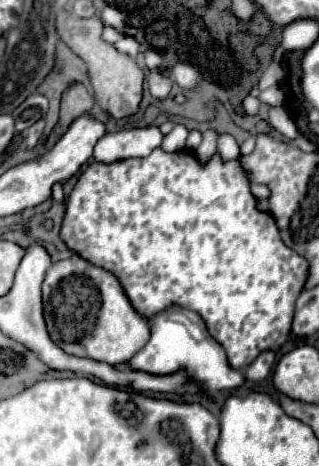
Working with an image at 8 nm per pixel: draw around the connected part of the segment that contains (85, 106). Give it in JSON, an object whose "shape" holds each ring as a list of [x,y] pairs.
{"shape":[[[72,83],[72,85],[64,91],[62,107],[60,107],[60,121],[58,121],[58,125],[54,127],[54,131],[50,133],[50,137],[48,137],[48,141],[46,141],[46,147],[50,149],[50,147],[68,131],[68,127],[72,125],[74,119],[78,119],[80,115],[90,113],[92,105],[94,105],[94,99],[92,99],[92,95],[88,93],[88,89],[86,89],[82,83]]]}

